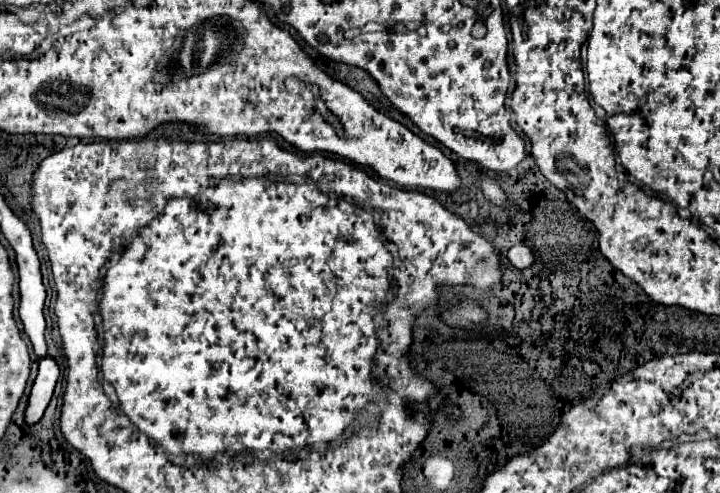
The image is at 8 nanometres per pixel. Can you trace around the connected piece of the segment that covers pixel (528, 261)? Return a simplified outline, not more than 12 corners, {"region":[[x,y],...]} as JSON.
{"region":[[528,245],[508,251],[508,261],[518,269],[528,269],[536,260]]}

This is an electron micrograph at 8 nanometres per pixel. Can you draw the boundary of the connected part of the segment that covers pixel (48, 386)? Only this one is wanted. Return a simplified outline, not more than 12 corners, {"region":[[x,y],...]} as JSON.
{"region":[[40,361],[26,407],[26,425],[36,425],[54,395],[58,365]]}

